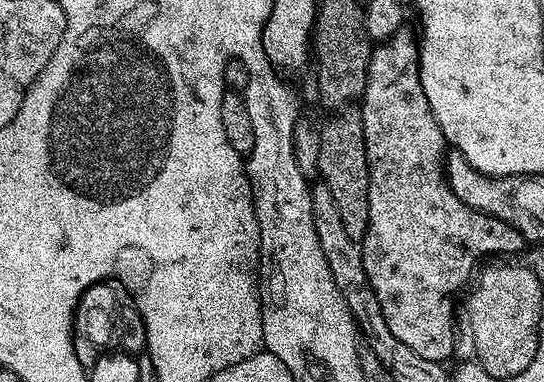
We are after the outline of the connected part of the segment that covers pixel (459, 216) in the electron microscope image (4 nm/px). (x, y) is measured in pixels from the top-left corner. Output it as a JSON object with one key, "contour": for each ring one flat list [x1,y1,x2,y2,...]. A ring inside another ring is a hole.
{"contour":[[401,28,396,33,389,36,371,51,371,58,368,64,368,79,365,82,364,95,358,106,360,112,360,123,364,133,364,147,366,148,366,160,368,161,368,227,364,233,362,241,359,243,362,264,365,268,365,274,368,277,370,288,378,298,378,303,382,306,382,314,390,326,391,332,403,344,412,348,418,356,426,360,432,360,439,363,447,363,447,358,453,357,456,349,458,330,452,323,452,293,456,286,460,286,467,280,468,274,464,270,459,270,460,258,480,258,483,254,496,254,492,256,504,256,508,250,508,245,518,238,515,227,510,223,503,222,502,219,495,218,490,214,485,214,481,210,466,205,451,190,448,180,445,177,445,153,446,141,441,132,438,120,431,112,430,104,423,92,423,86,420,83,420,60,418,57,418,42,407,28]]}

